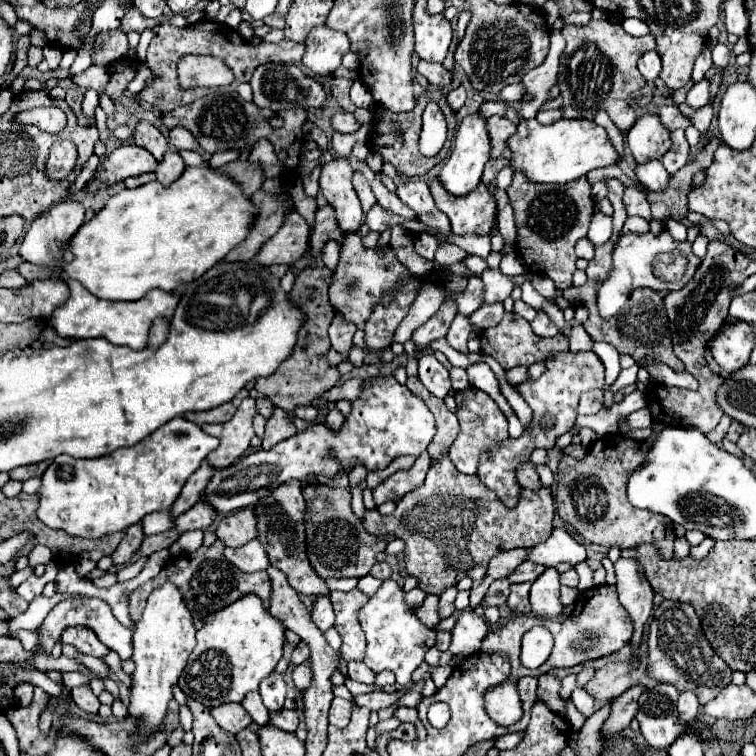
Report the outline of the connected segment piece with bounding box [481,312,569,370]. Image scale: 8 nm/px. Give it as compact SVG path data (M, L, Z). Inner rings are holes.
M505 312L503 320L489 330L481 332L481 350L489 356L493 356L505 370L507 368L515 368L515 366L531 366L535 362L541 362L545 354L553 354L553 352L567 352L569 350L569 338L565 334L557 334L553 338L541 338L535 336L535 332L531 330L529 322L521 316L517 316L515 312Z

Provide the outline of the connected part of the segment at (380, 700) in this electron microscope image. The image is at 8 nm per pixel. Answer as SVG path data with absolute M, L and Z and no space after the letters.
M373 690L373 692L369 692L369 694L357 696L355 704L357 704L357 706L365 706L365 708L369 708L369 710L381 710L381 708L387 708L387 706L391 706L393 702L397 702L399 696L401 696L401 692L387 694L385 690Z

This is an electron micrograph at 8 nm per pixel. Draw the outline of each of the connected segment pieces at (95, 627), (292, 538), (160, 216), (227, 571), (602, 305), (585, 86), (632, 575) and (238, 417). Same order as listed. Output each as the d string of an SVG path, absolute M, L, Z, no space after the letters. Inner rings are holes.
M69 598L69 600L61 600L59 604L55 604L53 610L47 614L47 618L43 620L43 624L41 624L39 630L37 630L39 642L37 642L37 648L33 650L33 656L37 656L37 654L45 654L45 656L47 656L47 654L53 650L55 642L61 640L61 632L63 632L65 628L69 628L69 626L79 626L79 624L91 628L91 630L97 634L97 638L99 638L107 648L115 650L115 652L121 656L121 660L131 658L131 654L133 654L133 632L131 632L129 628L125 628L125 626L113 616L111 606L109 606L107 602L103 602L103 600L99 600L99 598L91 598L91 600Z
M291 480L291 482L285 482L281 486L273 488L273 492L269 492L269 496L265 496L265 500L259 500L253 506L253 512L257 516L257 540L261 540L271 566L279 568L287 576L289 584L299 594L307 594L313 602L319 596L329 594L325 580L321 576L317 576L317 572L313 570L313 566L309 564L309 558L307 558L305 498L301 494L301 482Z
M187 166L179 180L171 186L161 186L159 182L149 182L139 188L125 188L119 194L111 196L107 204L85 222L79 232L71 236L69 242L61 242L61 250L73 252L73 260L61 260L57 266L33 266L29 262L19 266L19 274L29 282L53 278L59 280L59 274L65 274L71 280L81 282L91 294L105 300L141 300L149 290L161 288L173 292L179 284L193 282L197 276L203 276L213 268L231 248L235 248L245 236L247 228L253 222L255 208L249 198L243 196L241 188L217 174L213 168L191 168Z
M217 540L213 546L201 546L197 552L189 554L189 556L179 556L179 558L173 558L171 562L167 562L163 566L163 570L151 578L149 582L145 582L143 586L139 586L131 598L129 598L129 614L133 620L139 620L141 618L141 612L145 608L145 602L147 602L147 596L157 588L157 584L165 584L167 580L173 582L179 592L183 594L183 600L189 608L189 612L195 616L195 628L199 630L201 628L201 620L211 614L211 612L217 612L219 608L225 608L227 604L233 604L237 598L253 592L253 594L259 594L259 598L263 600L265 608L269 606L269 594L271 594L271 586L269 586L269 576L267 572L253 572L253 574L245 574L241 572L239 568L233 568L233 564L229 564L223 556L223 548L225 544L221 540Z
M647 232L647 234L619 234L619 240L613 248L613 266L609 270L607 280L601 284L601 288L597 292L597 308L599 308L601 318L605 318L605 320L613 318L623 308L623 304L629 300L631 292L641 286L659 290L659 278L665 282L681 280L681 274L673 274L673 268L671 268L671 272L667 268L667 274L661 270L663 268L661 262L665 262L665 266L669 266L669 264L675 264L679 260L679 256L685 260L693 260L691 246L687 242L673 240L669 232L661 232L659 236L653 236L651 232ZM655 264L661 266L661 268L657 268L659 272L655 272Z
M591 20L587 26L565 26L561 34L567 40L557 78L563 98L563 118L593 120L599 110L605 110L619 130L629 130L635 122L631 100L647 84L637 70L637 60L647 50L655 50L657 42L653 36L631 36L621 24L607 20Z
M619 558L615 562L615 574L617 574L617 594L621 606L629 612L635 632L631 638L631 646L637 648L643 632L643 624L647 622L651 610L653 610L653 588L649 588L649 582L645 580L643 568L637 564L637 560Z
M245 398L241 402L241 406L237 408L235 416L225 422L225 424L205 424L203 430L207 434L213 434L221 440L219 448L211 452L211 456L207 456L207 462L211 468L225 468L231 466L233 462L237 462L249 448L249 440L253 438L253 426L251 420L257 414L255 410L255 400L253 398Z

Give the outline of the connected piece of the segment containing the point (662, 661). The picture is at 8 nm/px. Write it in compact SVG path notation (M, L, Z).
M663 600L649 624L647 646L649 646L649 676L659 682L673 684L675 688L679 688L679 692L685 690L695 692L701 704L713 700L717 692L721 692L731 682L733 672L709 646L705 634L701 632L699 616L695 614L695 608L691 604L677 600Z

